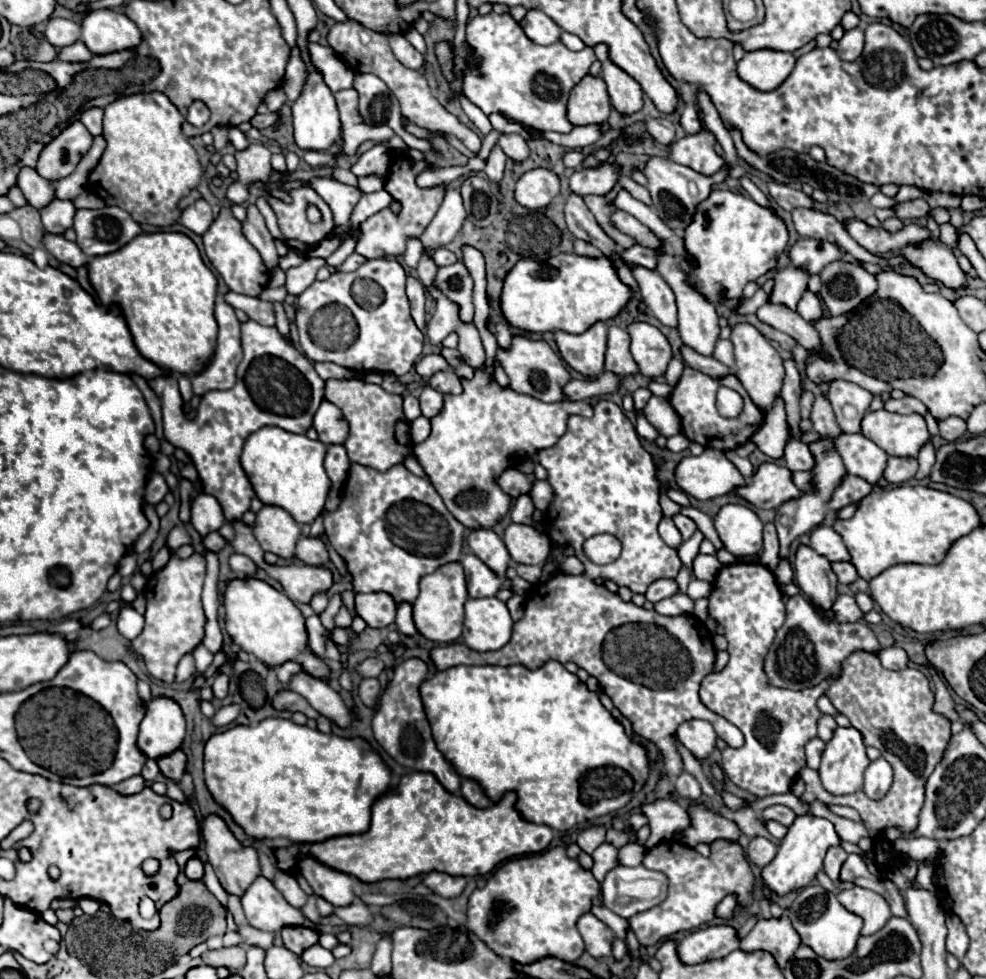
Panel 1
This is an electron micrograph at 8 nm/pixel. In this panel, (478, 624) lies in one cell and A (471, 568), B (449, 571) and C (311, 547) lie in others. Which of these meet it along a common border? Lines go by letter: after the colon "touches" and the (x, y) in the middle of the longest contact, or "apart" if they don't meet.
A: touches (482, 597)
B: touches (463, 618)
C: apart

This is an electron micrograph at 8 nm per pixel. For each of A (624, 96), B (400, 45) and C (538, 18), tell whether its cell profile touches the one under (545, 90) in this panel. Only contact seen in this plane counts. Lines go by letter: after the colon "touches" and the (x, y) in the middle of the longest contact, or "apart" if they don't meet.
A: touches (594, 53)
B: apart
C: touches (532, 40)

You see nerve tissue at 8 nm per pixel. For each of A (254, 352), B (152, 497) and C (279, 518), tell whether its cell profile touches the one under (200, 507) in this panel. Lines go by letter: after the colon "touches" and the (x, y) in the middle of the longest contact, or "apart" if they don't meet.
A: touches (219, 502)
B: apart
C: apart

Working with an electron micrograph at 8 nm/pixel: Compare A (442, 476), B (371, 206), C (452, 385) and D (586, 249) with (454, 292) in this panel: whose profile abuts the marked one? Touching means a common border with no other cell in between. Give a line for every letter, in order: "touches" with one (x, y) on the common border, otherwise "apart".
A: touches (448, 298)
B: apart
C: apart
D: apart

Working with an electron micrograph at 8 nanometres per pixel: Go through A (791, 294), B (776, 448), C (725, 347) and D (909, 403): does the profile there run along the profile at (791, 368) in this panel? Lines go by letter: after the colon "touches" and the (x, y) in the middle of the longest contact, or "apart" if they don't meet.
A: apart
B: touches (786, 415)
C: apart
D: apart

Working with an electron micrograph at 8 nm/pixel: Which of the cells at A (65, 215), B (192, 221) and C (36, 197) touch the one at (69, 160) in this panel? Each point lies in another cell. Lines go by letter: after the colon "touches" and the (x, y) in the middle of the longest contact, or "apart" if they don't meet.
A: apart
B: apart
C: touches (42, 176)

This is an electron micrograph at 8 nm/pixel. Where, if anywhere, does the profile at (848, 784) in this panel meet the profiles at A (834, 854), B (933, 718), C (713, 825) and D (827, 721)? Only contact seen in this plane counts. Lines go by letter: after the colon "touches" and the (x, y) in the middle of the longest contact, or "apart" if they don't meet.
A: apart
B: touches (840, 795)
C: apart
D: touches (832, 734)

